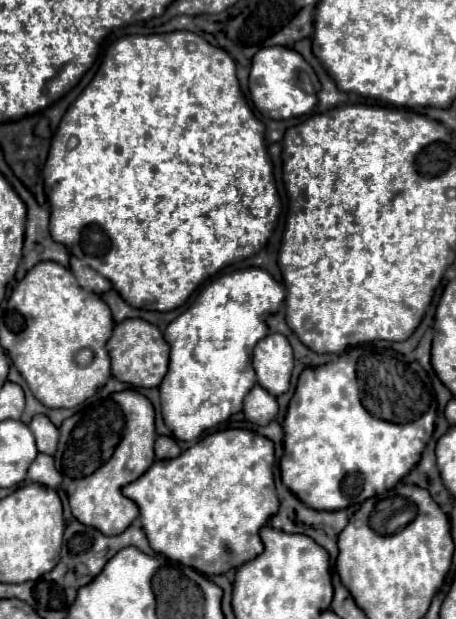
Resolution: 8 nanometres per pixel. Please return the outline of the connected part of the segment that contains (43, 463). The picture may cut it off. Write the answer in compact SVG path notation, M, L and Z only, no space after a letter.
M37 454L37 460L33 460L33 464L27 470L27 478L31 482L37 482L49 488L57 488L61 484L61 474L57 472L53 458L45 454Z

